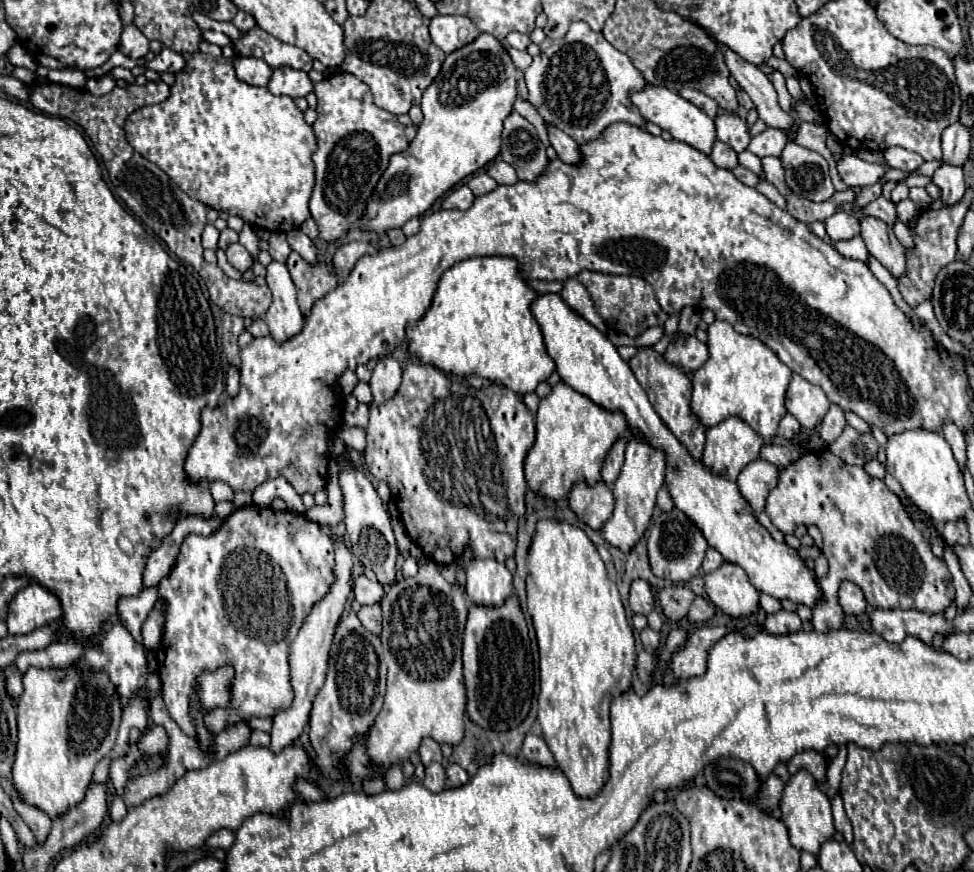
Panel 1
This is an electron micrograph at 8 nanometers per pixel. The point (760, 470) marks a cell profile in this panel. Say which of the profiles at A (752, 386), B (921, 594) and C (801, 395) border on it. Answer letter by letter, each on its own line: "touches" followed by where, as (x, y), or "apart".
A: apart
B: touches (772, 489)
C: apart

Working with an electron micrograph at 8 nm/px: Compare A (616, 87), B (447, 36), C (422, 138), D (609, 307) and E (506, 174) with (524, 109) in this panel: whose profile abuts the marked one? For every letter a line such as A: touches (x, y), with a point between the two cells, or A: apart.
A: touches (537, 111)
B: apart
C: touches (514, 102)
D: apart
E: apart

